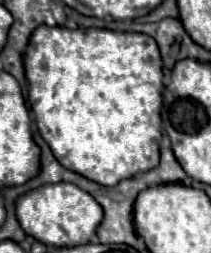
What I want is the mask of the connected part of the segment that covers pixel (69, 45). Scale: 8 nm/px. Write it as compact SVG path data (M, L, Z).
M38 26L32 32L32 38L28 42L26 54L24 54L24 70L28 80L28 100L32 106L32 112L36 116L36 124L40 130L40 136L46 140L46 144L52 148L56 160L72 170L82 174L84 178L98 182L102 186L116 186L124 178L132 178L138 172L146 172L158 166L158 142L160 142L160 106L162 106L162 58L158 52L158 46L154 38L138 32L116 32L116 30L102 30L102 28L78 28L70 30L64 26Z

